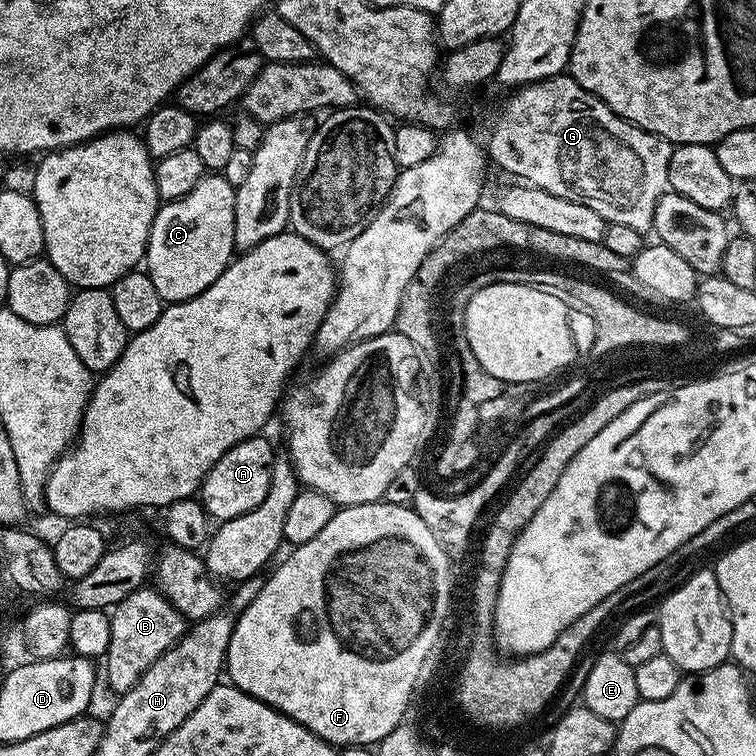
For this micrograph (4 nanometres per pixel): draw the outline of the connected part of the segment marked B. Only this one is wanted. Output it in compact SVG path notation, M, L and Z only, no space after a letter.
M145 586L134 590L124 601L111 609L110 646L102 664L102 676L108 679L116 694L123 694L136 685L138 678L170 646L184 637L186 621L182 613L155 587Z

